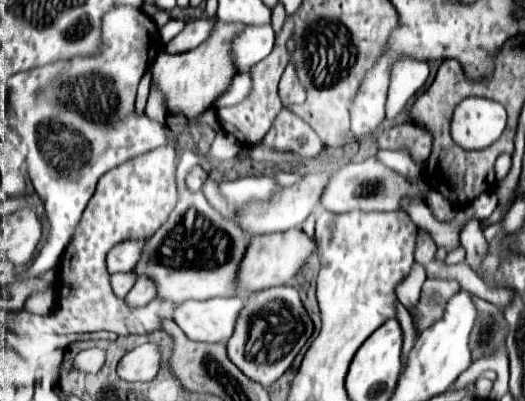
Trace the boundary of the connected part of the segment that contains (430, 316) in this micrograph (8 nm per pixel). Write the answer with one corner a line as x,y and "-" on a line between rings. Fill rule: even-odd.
427,279
423,283
421,299
409,311
413,315
417,335
441,319
445,303
451,295
455,295
455,291
461,291
459,281
455,279

